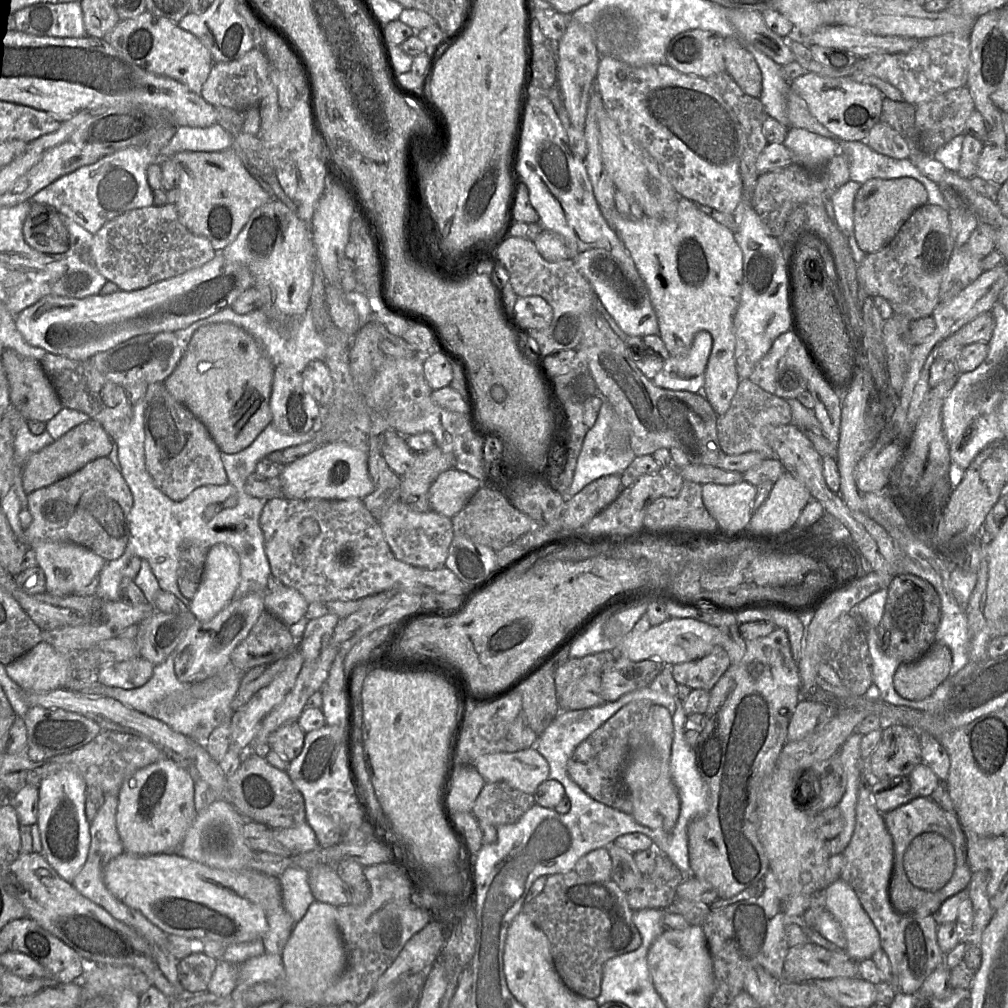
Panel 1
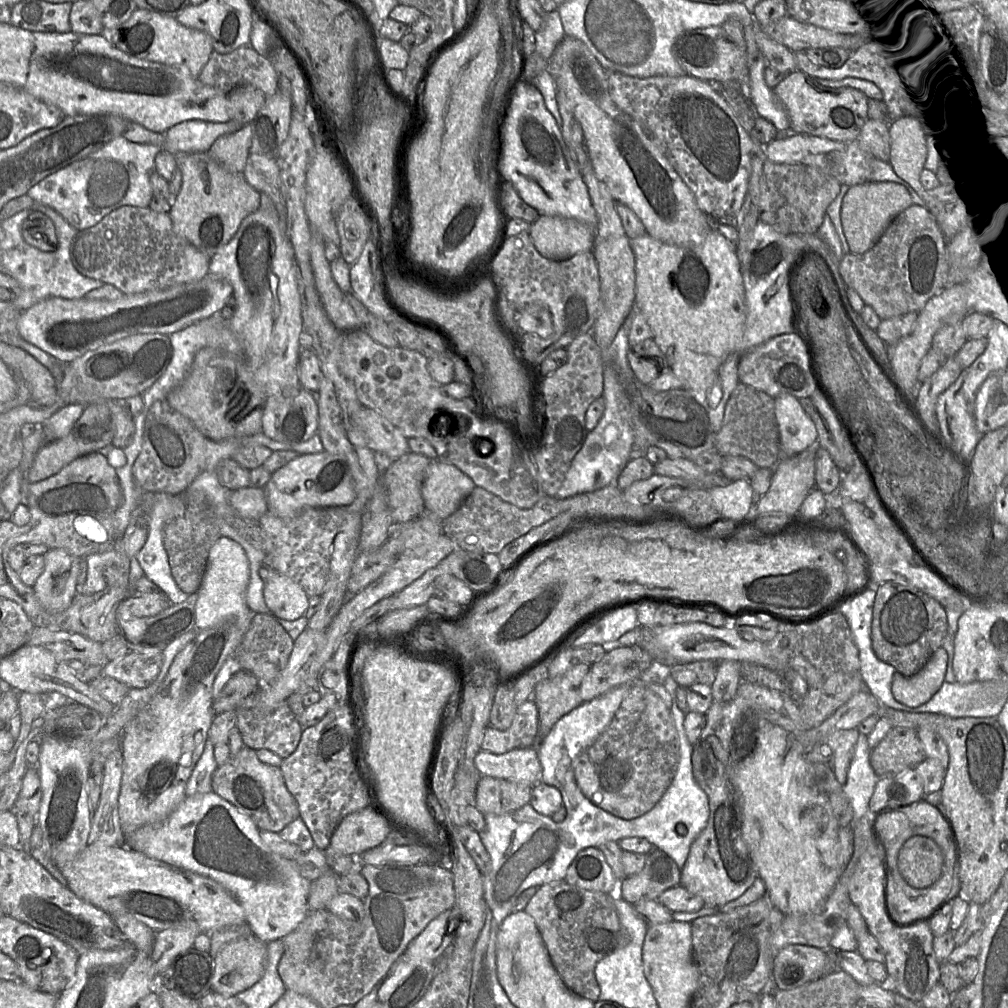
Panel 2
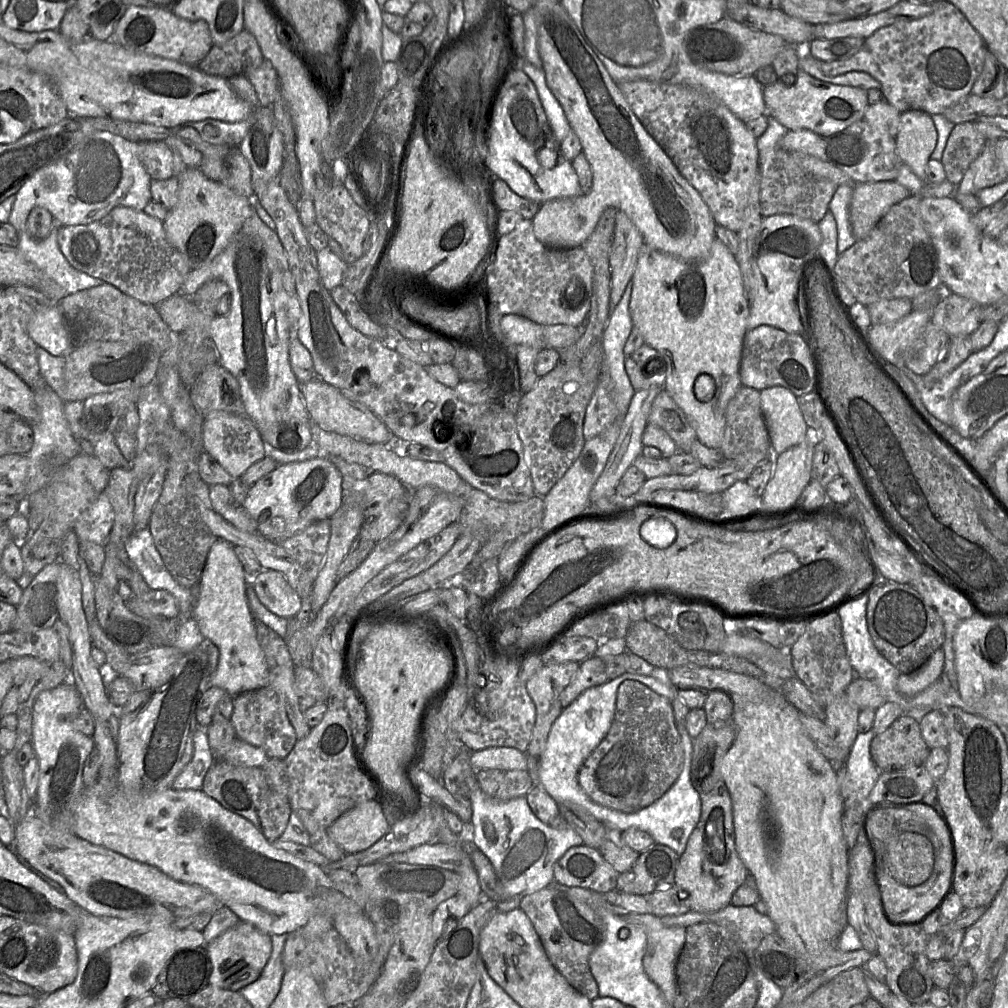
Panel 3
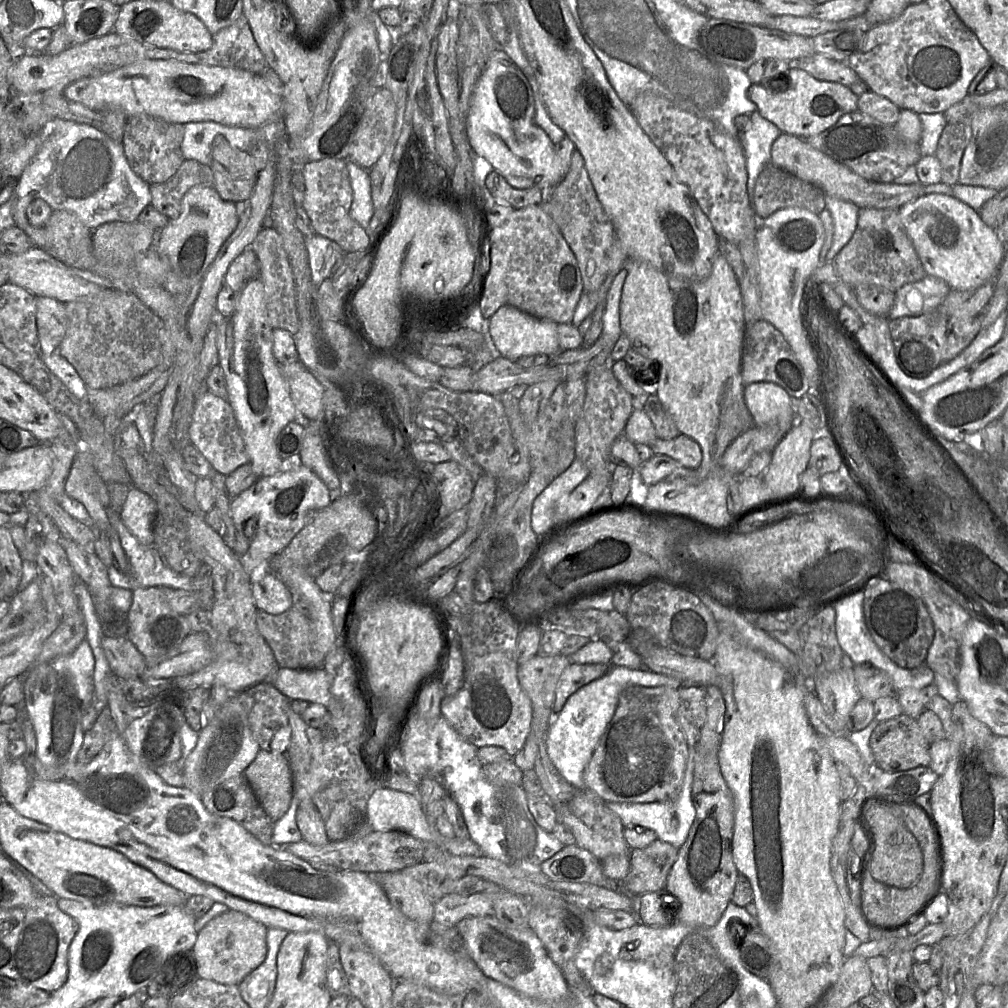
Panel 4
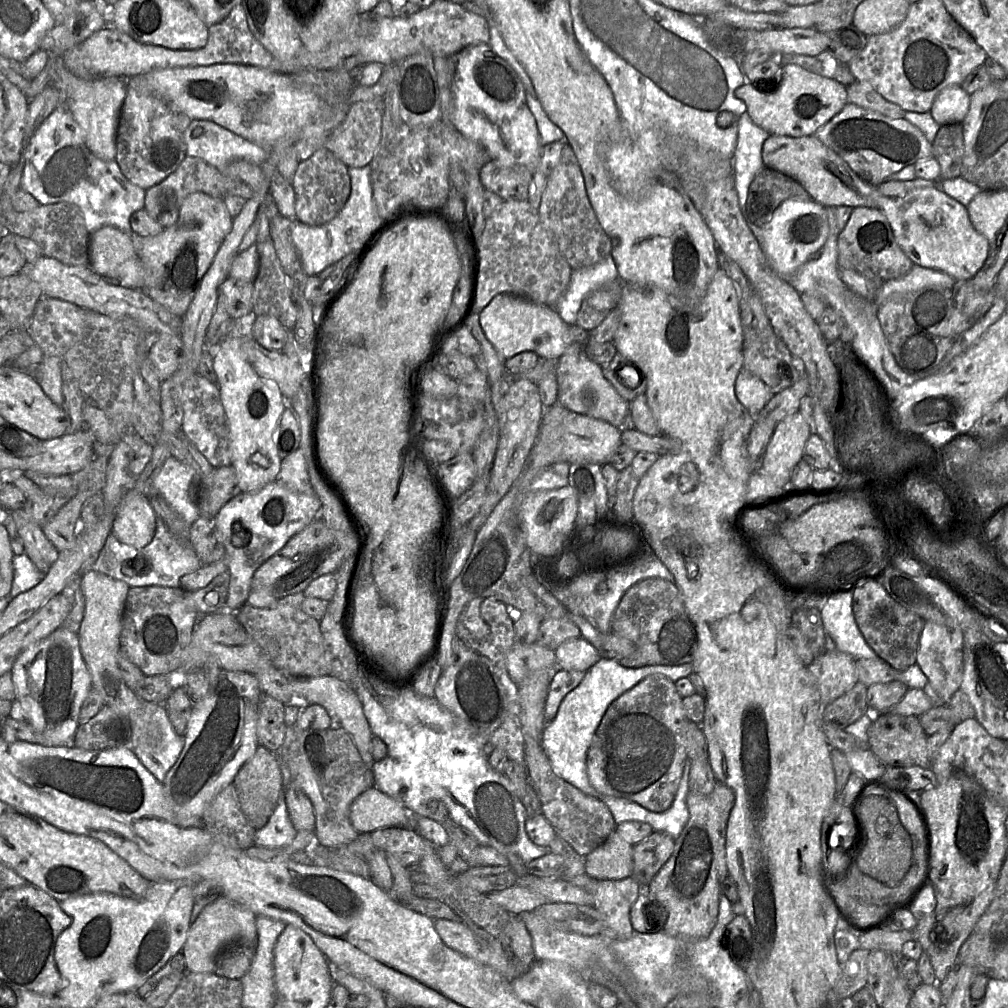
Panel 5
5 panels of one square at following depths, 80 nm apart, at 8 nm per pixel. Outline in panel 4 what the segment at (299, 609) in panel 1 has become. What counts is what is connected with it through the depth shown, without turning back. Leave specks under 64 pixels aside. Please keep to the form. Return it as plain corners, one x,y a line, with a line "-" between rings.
272,572
252,584
252,596
257,610
272,615
284,613
294,605
289,589

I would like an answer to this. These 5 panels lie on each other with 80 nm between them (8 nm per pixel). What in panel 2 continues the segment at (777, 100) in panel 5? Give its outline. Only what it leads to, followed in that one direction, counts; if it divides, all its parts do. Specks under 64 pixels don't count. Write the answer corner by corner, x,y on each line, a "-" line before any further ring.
800,69
788,73
774,88
774,94
785,109
790,128
796,133
822,136
833,140
856,140
868,120
869,98
853,87
822,84

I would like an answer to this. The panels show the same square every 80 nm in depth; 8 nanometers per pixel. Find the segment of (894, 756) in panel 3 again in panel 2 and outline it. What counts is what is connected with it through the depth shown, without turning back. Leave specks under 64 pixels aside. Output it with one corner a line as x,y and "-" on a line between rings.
894,726
871,750
870,763
876,774
884,777
914,769
925,758
917,730

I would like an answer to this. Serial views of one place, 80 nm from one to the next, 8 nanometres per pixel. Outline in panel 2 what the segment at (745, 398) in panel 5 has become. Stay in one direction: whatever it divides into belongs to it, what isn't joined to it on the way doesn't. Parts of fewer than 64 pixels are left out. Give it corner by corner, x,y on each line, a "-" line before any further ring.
787,393
774,398
781,456
792,457
818,445
818,432
799,399

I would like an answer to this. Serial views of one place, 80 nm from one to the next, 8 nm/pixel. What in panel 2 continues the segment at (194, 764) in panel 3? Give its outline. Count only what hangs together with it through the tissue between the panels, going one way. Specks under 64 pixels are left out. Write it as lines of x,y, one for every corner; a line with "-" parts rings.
207,738
205,741
204,751
187,781
187,796
204,794
212,791
212,776
218,767
213,749
213,744
209,738

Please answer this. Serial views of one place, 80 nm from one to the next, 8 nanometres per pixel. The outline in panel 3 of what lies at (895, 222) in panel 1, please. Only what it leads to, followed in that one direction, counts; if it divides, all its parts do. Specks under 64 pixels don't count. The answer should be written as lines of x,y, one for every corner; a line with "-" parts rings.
896,180
853,183
849,220
856,240
865,238
892,205
911,195

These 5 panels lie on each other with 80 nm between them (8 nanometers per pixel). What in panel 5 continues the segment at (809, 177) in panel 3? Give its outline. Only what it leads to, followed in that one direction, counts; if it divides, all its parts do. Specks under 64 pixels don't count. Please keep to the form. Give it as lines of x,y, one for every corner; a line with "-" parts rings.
764,166
749,185
744,216
747,222
762,228
783,201
810,198
809,193
798,181

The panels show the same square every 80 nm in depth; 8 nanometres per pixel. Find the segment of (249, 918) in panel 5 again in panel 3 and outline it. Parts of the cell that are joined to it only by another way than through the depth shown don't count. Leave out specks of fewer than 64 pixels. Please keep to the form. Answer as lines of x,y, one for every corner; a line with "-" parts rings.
240,920
236,926
204,947
212,965
209,984
225,990
240,991
260,977
271,955
271,937

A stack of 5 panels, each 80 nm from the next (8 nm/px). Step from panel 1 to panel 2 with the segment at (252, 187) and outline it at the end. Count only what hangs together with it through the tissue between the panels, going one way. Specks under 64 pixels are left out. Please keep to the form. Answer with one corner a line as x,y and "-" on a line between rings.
207,152
175,154
182,173
182,184
169,211
173,230
180,237
212,257
230,241
241,222
259,208
260,193
244,178
243,173
230,172

